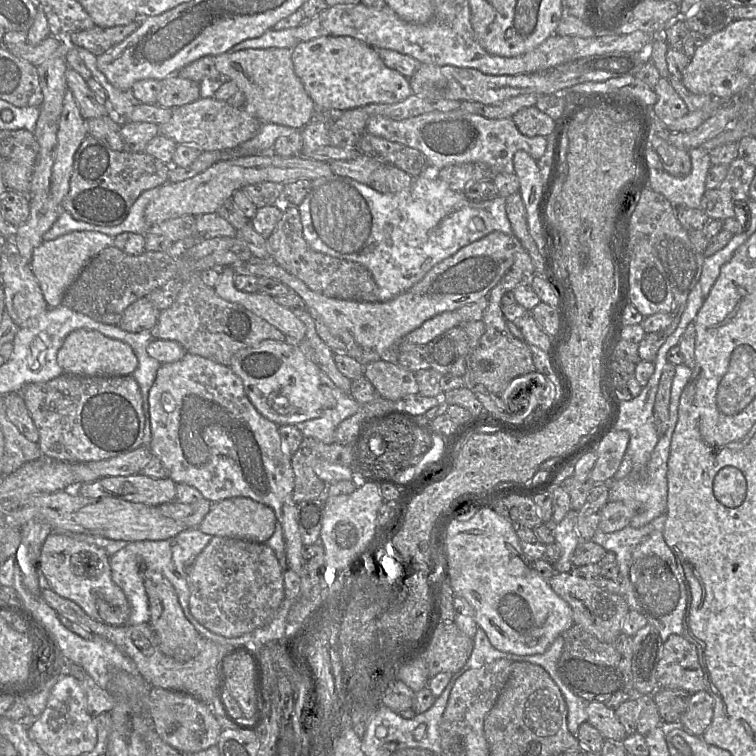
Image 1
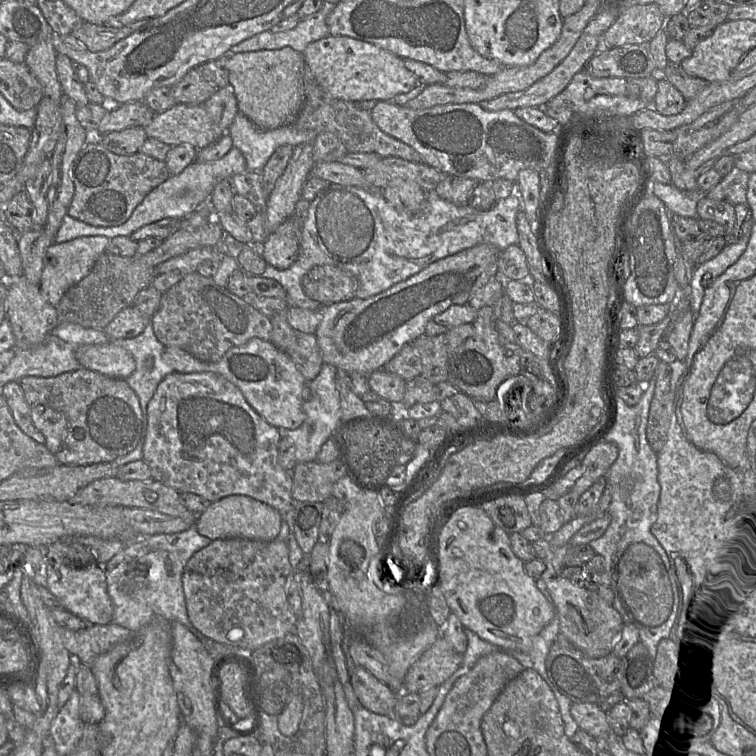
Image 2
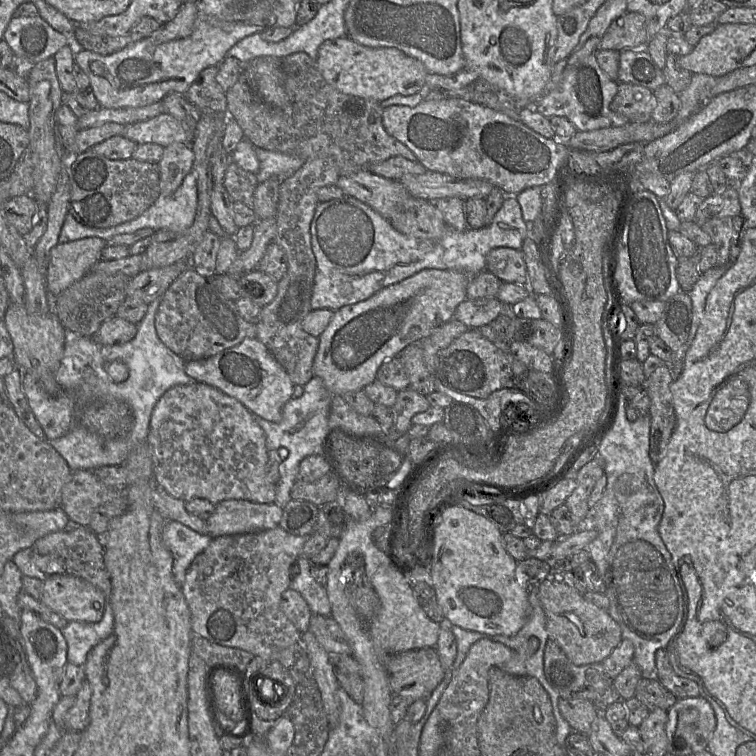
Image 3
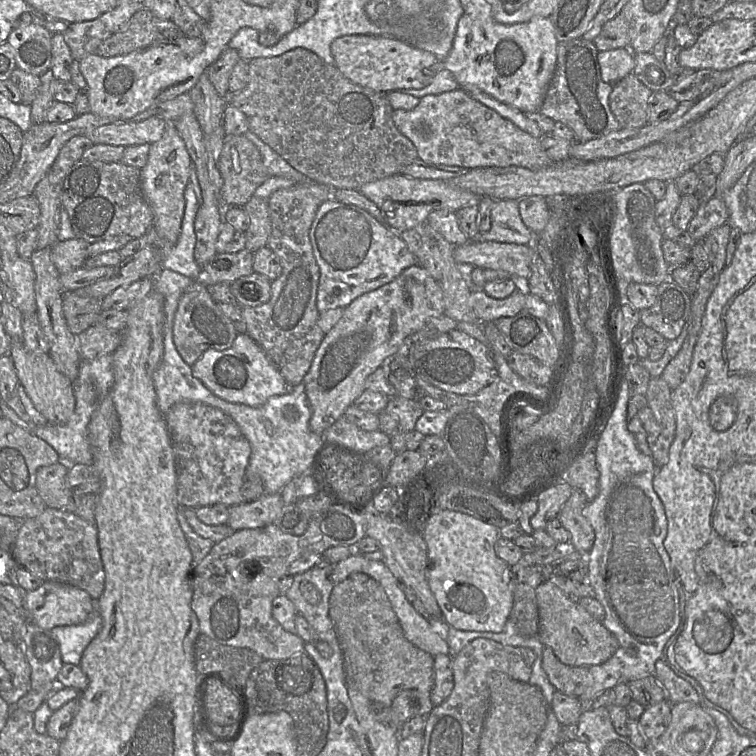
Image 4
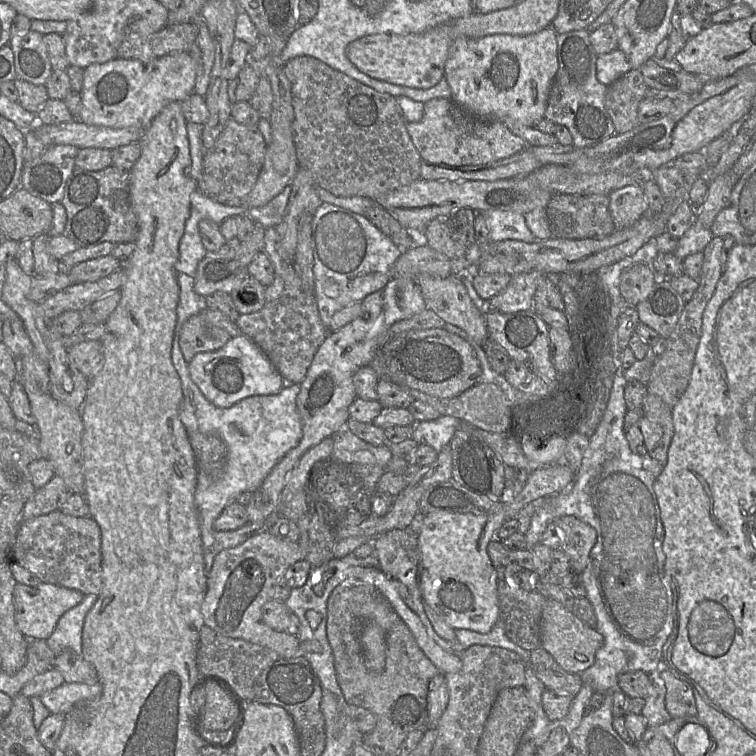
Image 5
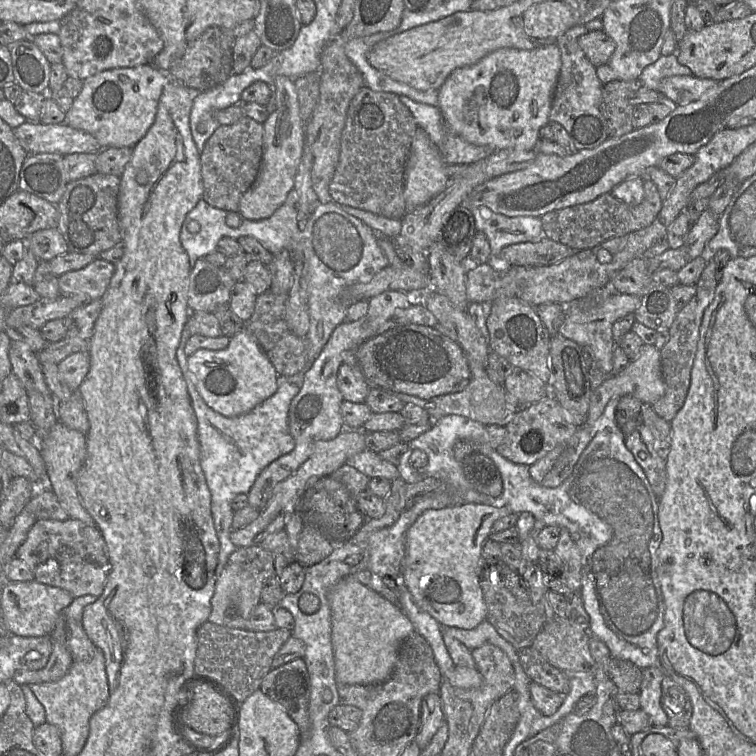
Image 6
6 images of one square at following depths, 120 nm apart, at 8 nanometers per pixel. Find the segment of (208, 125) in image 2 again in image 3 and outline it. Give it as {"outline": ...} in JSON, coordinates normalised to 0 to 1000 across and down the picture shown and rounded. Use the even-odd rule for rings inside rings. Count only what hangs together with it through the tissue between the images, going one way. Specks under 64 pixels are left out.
{"outline":[[[214,149],[196,159],[165,165],[160,179],[179,189],[208,189],[214,194],[220,194],[230,188],[253,190],[255,176],[249,175],[242,164],[224,149]]]}

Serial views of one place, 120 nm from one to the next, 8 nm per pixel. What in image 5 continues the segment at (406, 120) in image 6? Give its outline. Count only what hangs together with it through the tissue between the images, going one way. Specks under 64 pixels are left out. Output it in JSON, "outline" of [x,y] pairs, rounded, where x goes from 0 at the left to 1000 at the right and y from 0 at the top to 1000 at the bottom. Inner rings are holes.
{"outline":[[[393,74],[373,93],[385,110],[386,164],[393,214],[409,224],[417,239],[443,259],[479,259],[496,265],[556,235],[556,209],[538,175],[538,160],[525,131],[484,114],[413,74]]]}

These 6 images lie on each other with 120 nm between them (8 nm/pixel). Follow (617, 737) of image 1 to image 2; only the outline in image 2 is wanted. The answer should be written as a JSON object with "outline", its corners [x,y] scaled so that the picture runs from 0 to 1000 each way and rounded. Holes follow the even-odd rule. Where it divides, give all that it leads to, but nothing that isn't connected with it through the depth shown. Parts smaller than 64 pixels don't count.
{"outline":[[[757,930],[754,938],[766,963],[791,979],[800,979],[810,970],[803,942],[790,930]]]}

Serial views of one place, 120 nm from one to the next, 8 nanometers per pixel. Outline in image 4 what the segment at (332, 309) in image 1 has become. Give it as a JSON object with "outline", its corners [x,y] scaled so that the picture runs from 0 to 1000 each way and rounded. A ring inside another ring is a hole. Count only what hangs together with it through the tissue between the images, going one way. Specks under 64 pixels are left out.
{"outline":[[[553,349],[536,356],[516,374],[475,392],[455,407],[451,422],[430,442],[401,504],[411,541],[410,569],[425,575],[440,562],[480,520],[485,499],[511,483],[534,450],[556,437],[567,421],[585,417],[585,381]]]}

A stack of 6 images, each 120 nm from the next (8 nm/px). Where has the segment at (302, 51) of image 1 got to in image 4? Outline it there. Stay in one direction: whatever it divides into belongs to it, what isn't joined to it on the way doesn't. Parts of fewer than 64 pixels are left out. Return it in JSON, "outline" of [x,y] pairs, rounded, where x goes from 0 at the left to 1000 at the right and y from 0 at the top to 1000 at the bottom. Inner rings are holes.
{"outline":[[[459,46],[437,60],[442,87],[463,107],[499,122],[515,123],[534,118],[558,118],[587,87],[570,69],[515,48]]]}

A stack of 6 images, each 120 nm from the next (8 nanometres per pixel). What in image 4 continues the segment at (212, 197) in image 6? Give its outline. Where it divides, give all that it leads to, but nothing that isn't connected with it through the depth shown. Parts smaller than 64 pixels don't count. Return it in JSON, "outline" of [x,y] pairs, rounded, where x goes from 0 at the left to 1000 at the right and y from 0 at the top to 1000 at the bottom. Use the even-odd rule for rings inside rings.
{"outline":[[[324,179],[298,180],[290,224],[295,235],[290,263],[296,271],[323,274],[337,251],[356,234],[341,196]]]}

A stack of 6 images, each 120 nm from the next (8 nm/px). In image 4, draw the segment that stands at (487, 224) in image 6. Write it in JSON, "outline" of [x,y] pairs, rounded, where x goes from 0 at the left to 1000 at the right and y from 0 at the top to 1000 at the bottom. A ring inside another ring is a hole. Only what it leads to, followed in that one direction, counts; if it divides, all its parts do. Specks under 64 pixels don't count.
{"outline":[[[657,265],[649,278],[649,302],[646,307],[632,308],[628,320],[663,320],[698,324],[706,327],[708,310],[692,295],[688,286],[685,266]]]}

